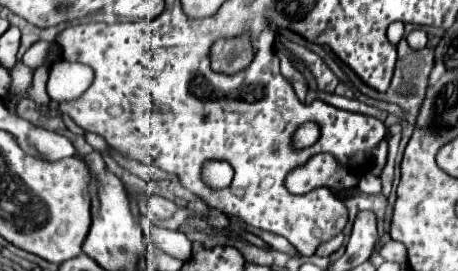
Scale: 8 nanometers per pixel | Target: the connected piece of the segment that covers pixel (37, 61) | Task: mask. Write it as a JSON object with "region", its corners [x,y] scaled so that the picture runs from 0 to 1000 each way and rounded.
{"region":[[[81,151],[81,159],[72,159],[72,166],[59,181],[59,196],[50,203],[50,236],[68,247],[68,255],[90,247],[94,232],[103,232],[103,210],[111,203],[111,173],[116,173],[116,166],[103,159],[103,151]]]}

